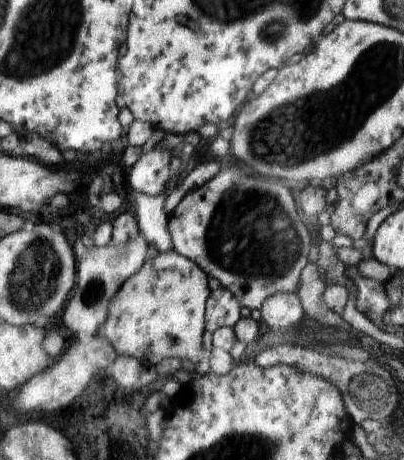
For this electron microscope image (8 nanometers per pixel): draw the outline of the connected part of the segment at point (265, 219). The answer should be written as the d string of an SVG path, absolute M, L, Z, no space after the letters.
M229 164L229 166L223 166L221 172L206 182L205 186L201 186L201 188L197 188L197 190L193 190L193 192L189 192L187 196L184 196L173 212L167 215L168 232L170 238L173 240L174 250L184 258L189 258L193 263L197 263L211 278L219 280L221 287L229 290L233 296L235 296L241 308L247 307L250 308L251 311L254 309L259 310L265 305L267 300L275 294L293 294L295 290L299 288L302 282L302 272L307 266L307 254L309 254L309 250L311 250L311 236L309 236L305 224L301 222L301 218L297 216L295 202L293 202L291 192L289 192L289 188L287 188L285 184L279 184L279 182L275 182L275 180L261 180L261 184L259 184L259 178L257 178L255 172L253 172L253 176L249 176L249 174L245 174L239 166Z

